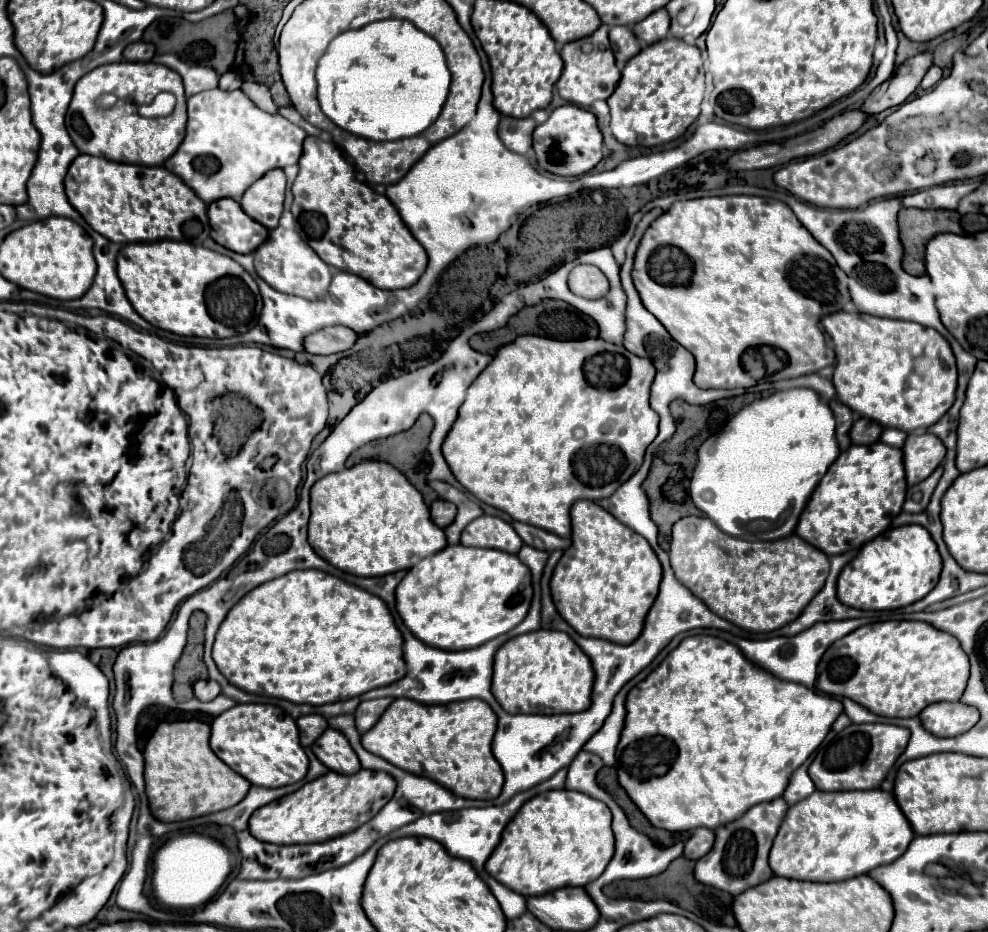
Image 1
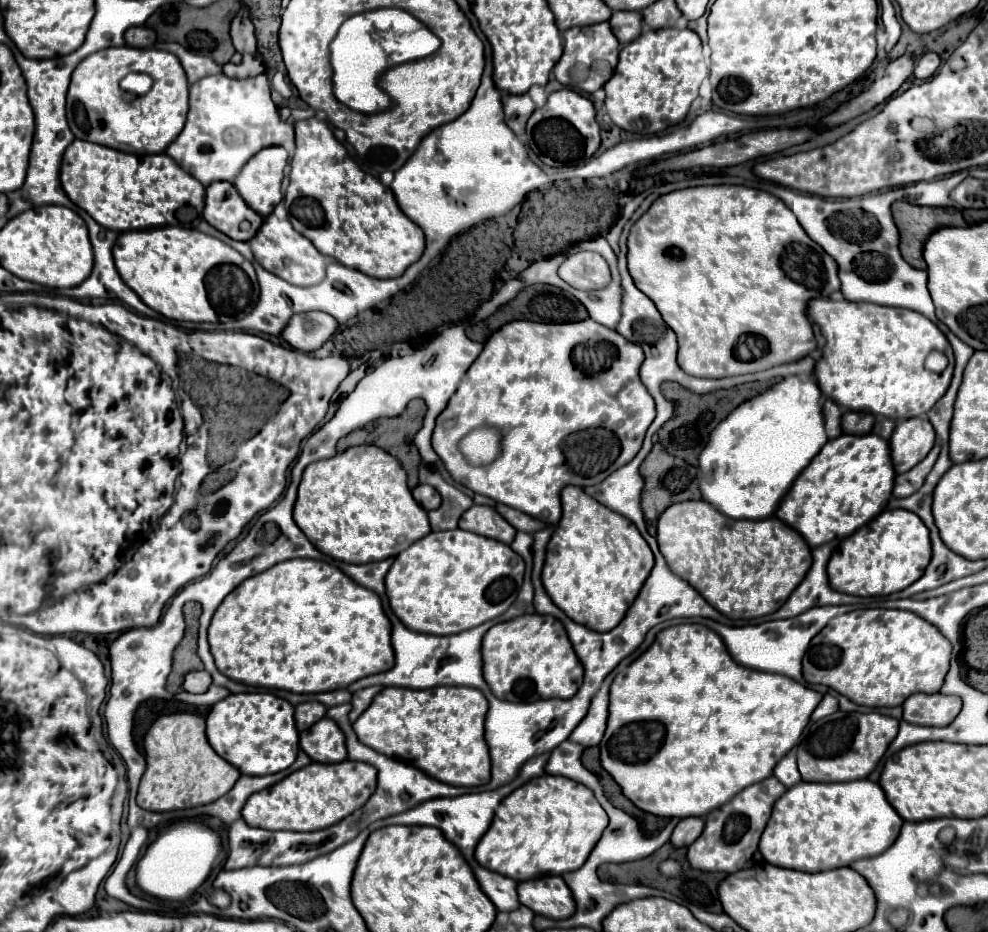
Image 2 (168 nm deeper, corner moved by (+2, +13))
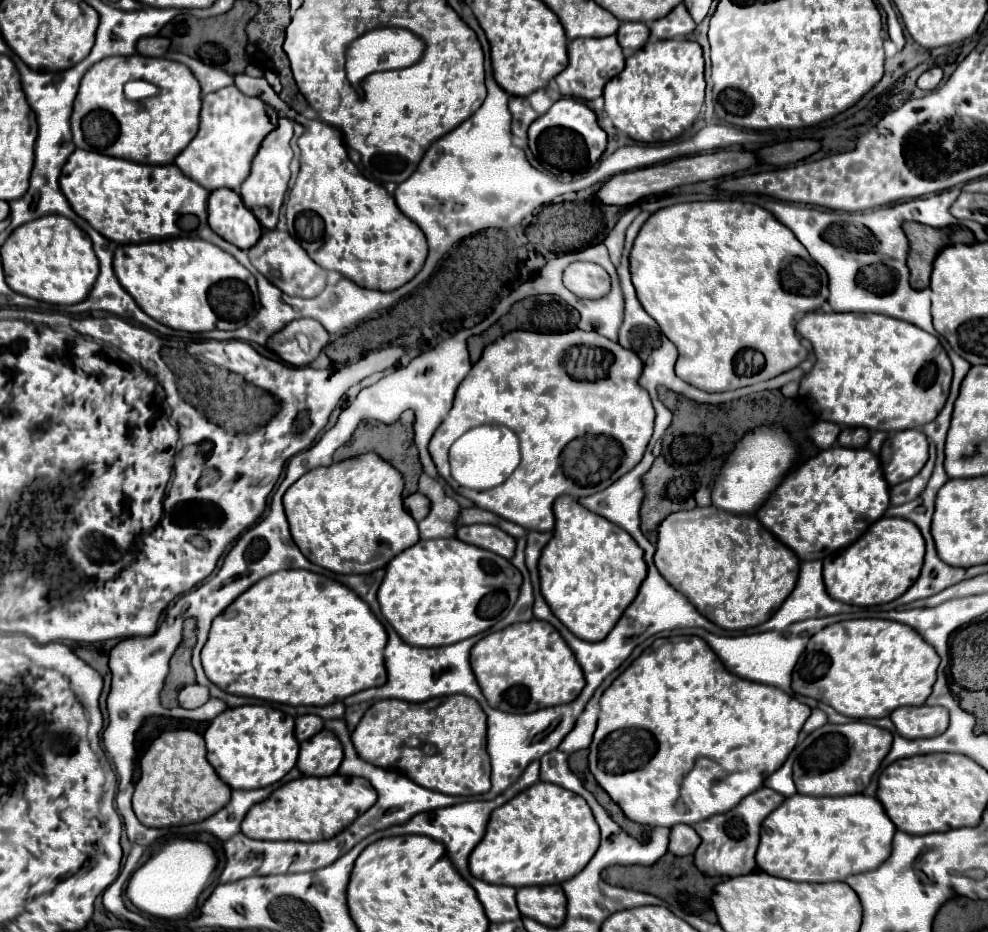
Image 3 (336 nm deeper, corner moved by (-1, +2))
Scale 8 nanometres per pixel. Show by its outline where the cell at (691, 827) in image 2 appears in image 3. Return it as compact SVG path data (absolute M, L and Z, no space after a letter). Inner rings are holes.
M688 824L672 826L668 850L670 850L674 856L694 854L694 850L696 850L698 846L700 846L700 836L694 832L692 826L688 826Z

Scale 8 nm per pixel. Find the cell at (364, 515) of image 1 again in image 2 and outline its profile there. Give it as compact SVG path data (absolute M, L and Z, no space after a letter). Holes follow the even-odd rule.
M377 445L351 447L305 469L299 487L295 523L325 555L345 563L373 563L397 557L431 533L427 511L413 499L399 461Z

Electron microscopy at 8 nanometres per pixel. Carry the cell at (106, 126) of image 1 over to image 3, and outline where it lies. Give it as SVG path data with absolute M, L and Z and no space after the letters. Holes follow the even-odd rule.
M140 54L110 56L94 64L82 78L72 112L74 144L82 150L140 164L172 164L196 136L200 108L200 82L188 66L168 58L146 58ZM128 80L152 82L160 92L142 102L126 100L124 84Z

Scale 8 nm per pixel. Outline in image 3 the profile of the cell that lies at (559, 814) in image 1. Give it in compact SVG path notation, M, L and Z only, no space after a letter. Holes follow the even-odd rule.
M538 782L490 814L484 838L470 854L470 872L490 884L512 888L562 884L576 876L598 850L600 828L578 794Z

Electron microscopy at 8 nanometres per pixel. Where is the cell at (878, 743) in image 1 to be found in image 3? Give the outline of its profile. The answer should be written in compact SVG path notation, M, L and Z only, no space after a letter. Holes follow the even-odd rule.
M850 722L850 724L824 724L814 730L792 750L794 758L794 784L800 794L808 796L848 796L860 794L870 784L872 774L892 748L892 734L884 728Z

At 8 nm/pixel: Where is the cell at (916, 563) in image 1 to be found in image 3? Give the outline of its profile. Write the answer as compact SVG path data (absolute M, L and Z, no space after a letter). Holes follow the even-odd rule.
M906 518L876 520L854 544L846 546L834 556L824 558L824 584L828 596L854 606L876 606L896 600L906 586L912 586L920 574L924 560L924 538L916 524Z

